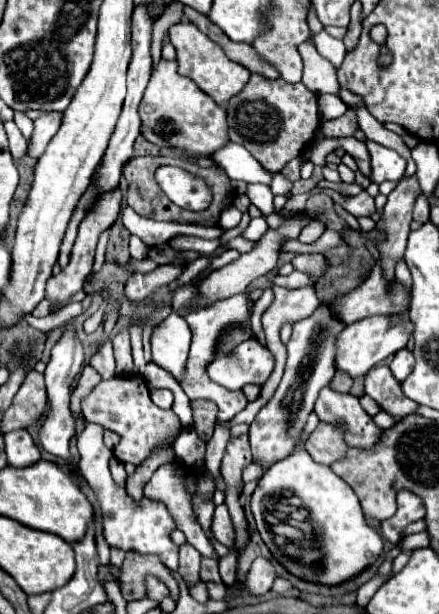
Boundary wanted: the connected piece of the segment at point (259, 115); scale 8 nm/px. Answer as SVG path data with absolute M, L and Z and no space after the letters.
M252 74L244 90L232 96L226 106L230 140L242 144L266 170L280 172L286 162L296 158L306 146L312 144L322 122L316 102L318 96L302 82L288 84L282 78L266 80L264 76Z

